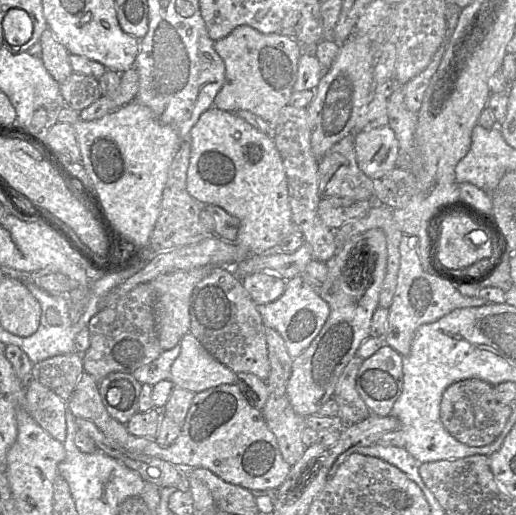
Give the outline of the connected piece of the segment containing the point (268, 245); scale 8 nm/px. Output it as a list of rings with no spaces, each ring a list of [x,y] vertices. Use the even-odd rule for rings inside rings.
[[[212,106],[210,109],[205,111],[199,118],[196,125],[190,131],[190,142],[191,142],[191,154],[190,162],[187,171],[187,191],[188,193],[202,205],[216,205],[224,209],[230,215],[236,217],[239,220],[237,238],[235,244],[247,252],[247,255],[252,254],[263,254],[267,252],[273,252],[272,250],[279,245],[285,237],[289,234],[292,226],[292,213],[289,204],[288,197],[288,186],[287,176],[285,168],[281,159],[281,156],[275,146],[274,141],[270,138],[267,133],[262,133],[252,125],[247,123],[244,119],[238,116],[236,113],[231,113],[223,110],[219,110]]]

